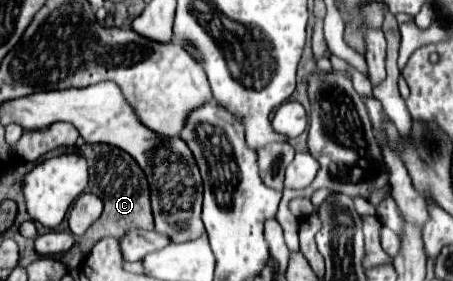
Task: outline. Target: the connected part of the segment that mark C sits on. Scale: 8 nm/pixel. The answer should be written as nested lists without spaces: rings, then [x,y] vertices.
[[[84,144],[78,148],[88,160],[90,166],[90,182],[86,192],[96,194],[104,202],[104,216],[100,222],[104,222],[104,234],[120,238],[130,228],[144,228],[152,230],[152,210],[150,210],[150,190],[146,176],[142,174],[140,166],[126,154],[124,150],[118,150],[116,146],[106,144]]]

